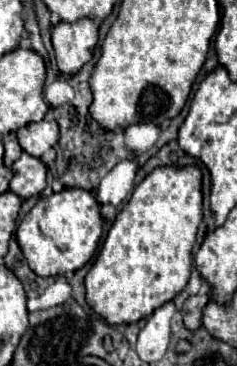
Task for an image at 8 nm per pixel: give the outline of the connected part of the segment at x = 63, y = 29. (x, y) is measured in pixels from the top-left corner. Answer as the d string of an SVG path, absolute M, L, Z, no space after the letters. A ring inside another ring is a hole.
M80 19L76 23L58 23L52 31L52 45L56 53L58 69L72 75L92 59L98 43L98 27L92 19Z

